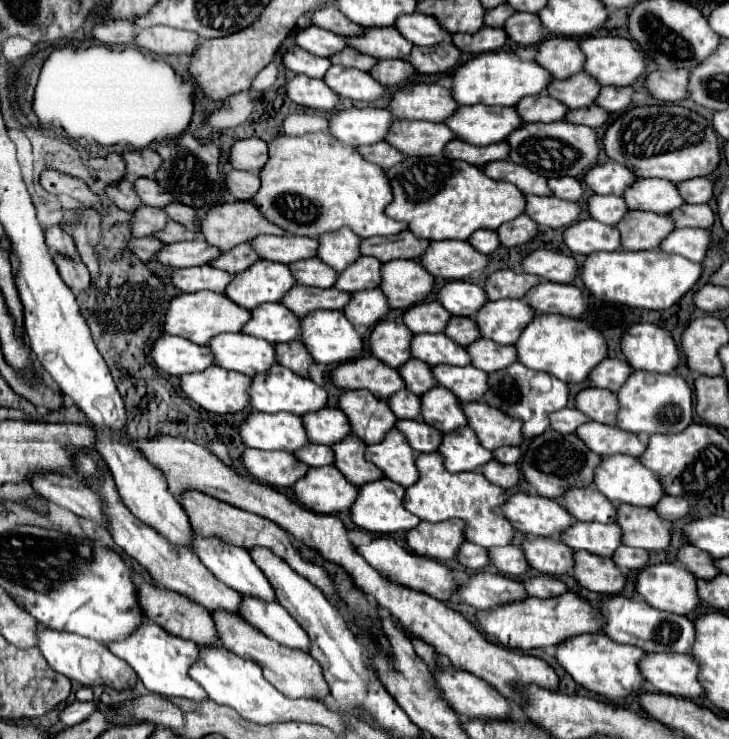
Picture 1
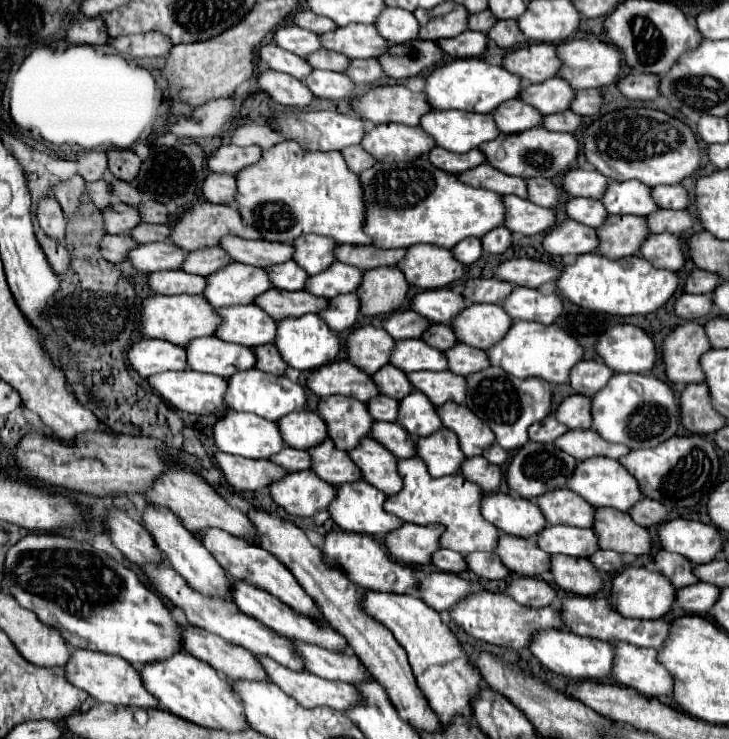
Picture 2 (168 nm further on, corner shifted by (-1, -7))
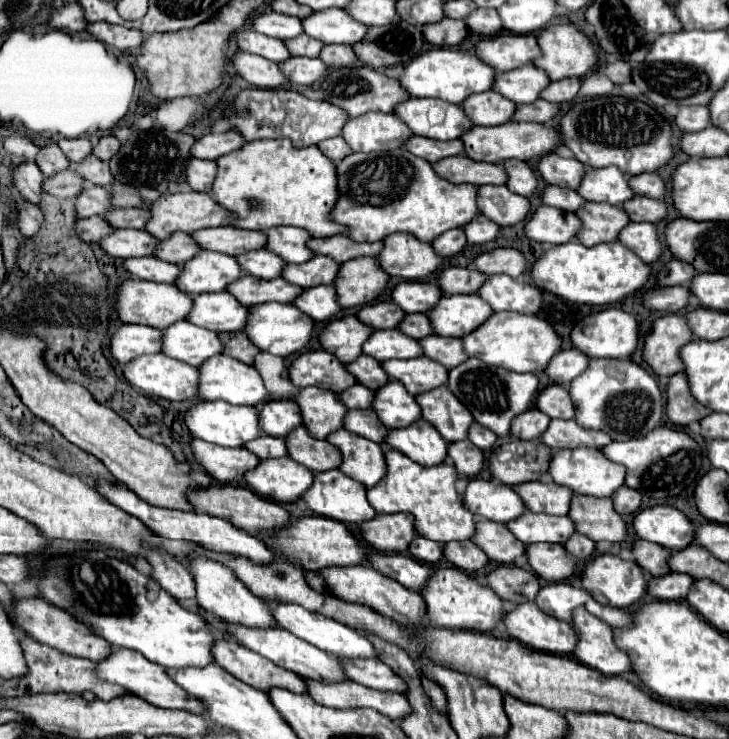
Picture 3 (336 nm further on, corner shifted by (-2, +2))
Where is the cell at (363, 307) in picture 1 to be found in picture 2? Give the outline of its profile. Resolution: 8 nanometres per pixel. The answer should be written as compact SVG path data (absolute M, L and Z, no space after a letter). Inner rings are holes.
M357 293L333 297L329 301L329 307L321 313L327 325L337 333L343 333L355 327L355 323L359 321L359 315L361 315L361 299L357 297Z

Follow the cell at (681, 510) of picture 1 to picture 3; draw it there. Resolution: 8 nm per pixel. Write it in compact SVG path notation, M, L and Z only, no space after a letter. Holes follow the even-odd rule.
M622 486L622 488L618 488L618 492L614 492L614 498L612 498L612 502L614 502L614 510L618 512L618 514L626 514L626 516L630 516L630 514L634 514L634 512L638 512L638 508L640 508L640 492L636 492L636 490L632 490L632 488L628 488L628 486Z

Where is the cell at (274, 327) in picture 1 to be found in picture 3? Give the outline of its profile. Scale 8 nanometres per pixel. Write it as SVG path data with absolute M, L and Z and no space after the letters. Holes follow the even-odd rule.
M204 292L192 298L188 322L212 332L242 330L248 320L248 308L228 292Z

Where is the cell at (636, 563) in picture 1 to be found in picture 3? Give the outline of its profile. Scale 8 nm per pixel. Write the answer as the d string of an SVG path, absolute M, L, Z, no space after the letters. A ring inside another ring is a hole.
M582 534L570 536L570 540L566 540L564 548L570 552L570 556L574 556L578 560L588 560L594 554L594 542Z

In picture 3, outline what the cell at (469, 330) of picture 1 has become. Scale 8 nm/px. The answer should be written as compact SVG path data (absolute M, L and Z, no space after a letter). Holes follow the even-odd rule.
M406 314L402 318L402 324L398 324L398 330L404 332L406 336L414 336L414 340L432 334L432 326L426 314Z

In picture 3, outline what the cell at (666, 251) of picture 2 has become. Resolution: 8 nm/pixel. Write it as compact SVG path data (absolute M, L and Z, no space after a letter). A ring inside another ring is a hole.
M630 222L630 226L622 228L618 242L634 250L634 254L646 264L658 260L662 254L662 242L658 240L656 228L650 222Z

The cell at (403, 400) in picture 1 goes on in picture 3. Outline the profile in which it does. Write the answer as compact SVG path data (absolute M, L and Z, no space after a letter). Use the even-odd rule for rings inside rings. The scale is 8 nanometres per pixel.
M354 384L354 388L346 388L346 392L338 394L338 398L346 404L346 408L370 408L374 392L362 384Z

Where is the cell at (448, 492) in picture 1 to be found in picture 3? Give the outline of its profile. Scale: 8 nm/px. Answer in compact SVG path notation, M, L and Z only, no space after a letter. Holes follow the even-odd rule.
M386 450L384 458L386 458L386 476L378 482L378 486L372 486L366 492L370 506L378 514L382 514L382 512L412 514L414 530L420 536L430 538L440 544L446 544L452 540L470 540L470 536L474 534L474 516L466 508L462 508L464 506L462 496L456 490L458 472L452 464L444 462L444 464L426 468L396 450Z

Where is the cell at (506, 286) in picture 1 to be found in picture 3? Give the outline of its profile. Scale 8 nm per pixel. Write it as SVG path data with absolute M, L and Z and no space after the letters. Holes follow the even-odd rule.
M452 266L440 272L438 286L444 294L474 294L484 280L486 276L476 268Z

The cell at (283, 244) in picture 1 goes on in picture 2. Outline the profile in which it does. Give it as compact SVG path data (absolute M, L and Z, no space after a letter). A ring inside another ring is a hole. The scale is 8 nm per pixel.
M227 235L221 239L221 247L233 257L233 261L255 265L255 267L279 265L293 259L293 245L289 243L271 243L265 239L249 241L249 239Z

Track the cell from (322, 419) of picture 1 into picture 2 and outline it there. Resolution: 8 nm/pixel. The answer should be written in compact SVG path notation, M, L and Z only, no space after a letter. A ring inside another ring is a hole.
M307 409L281 417L277 425L285 443L293 449L311 449L329 437L323 417Z

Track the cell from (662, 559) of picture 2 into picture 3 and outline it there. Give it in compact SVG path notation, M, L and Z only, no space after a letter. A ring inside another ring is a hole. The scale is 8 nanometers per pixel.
M636 540L632 546L634 552L634 560L638 562L638 566L652 574L652 576L664 576L670 572L668 568L668 558L670 558L670 550L654 544L654 542L646 542L646 540Z

